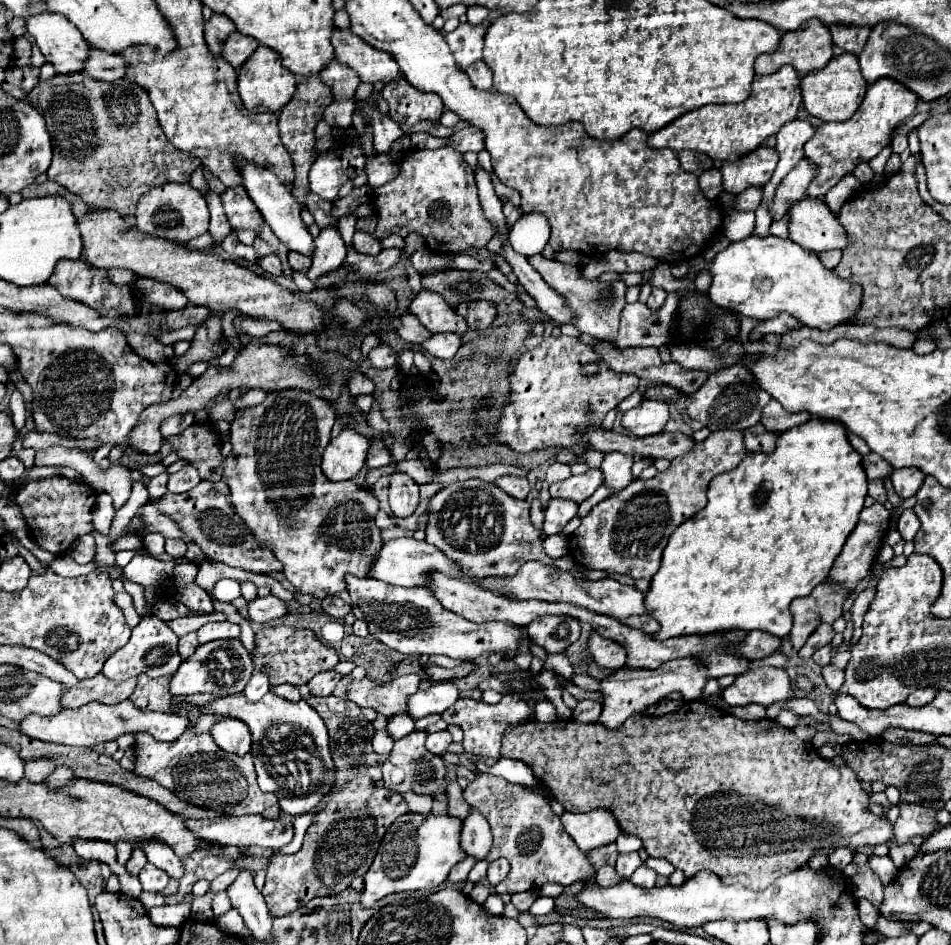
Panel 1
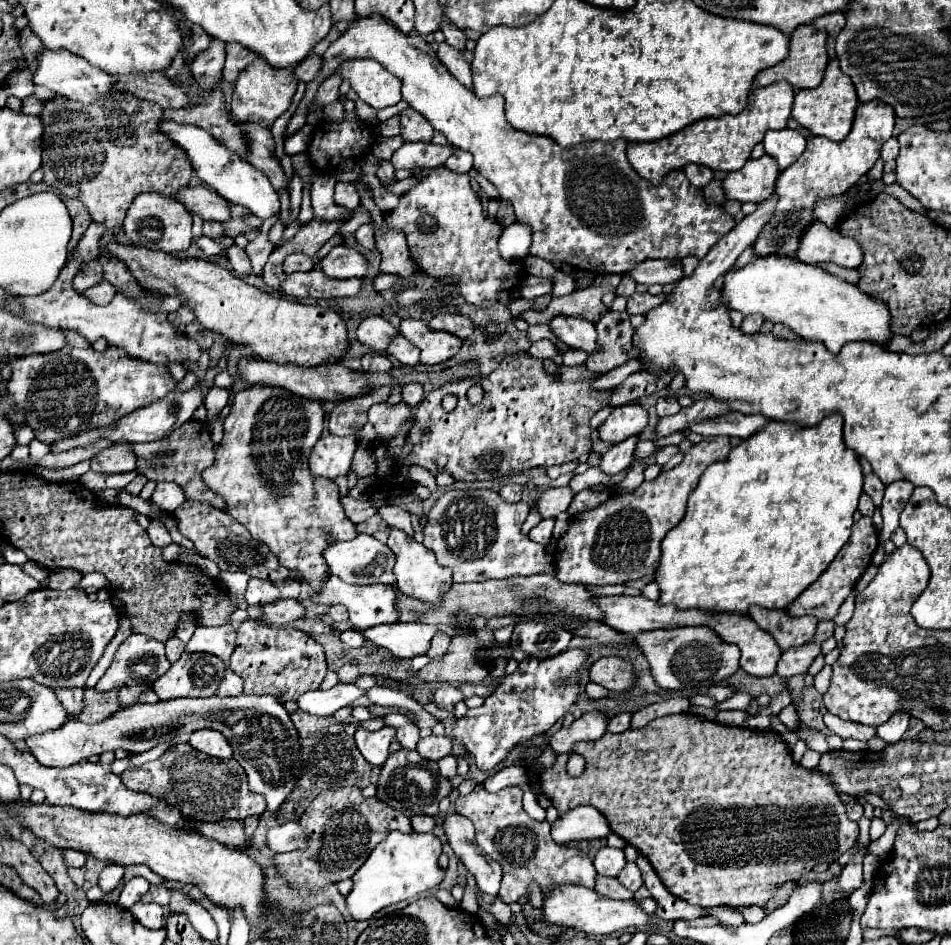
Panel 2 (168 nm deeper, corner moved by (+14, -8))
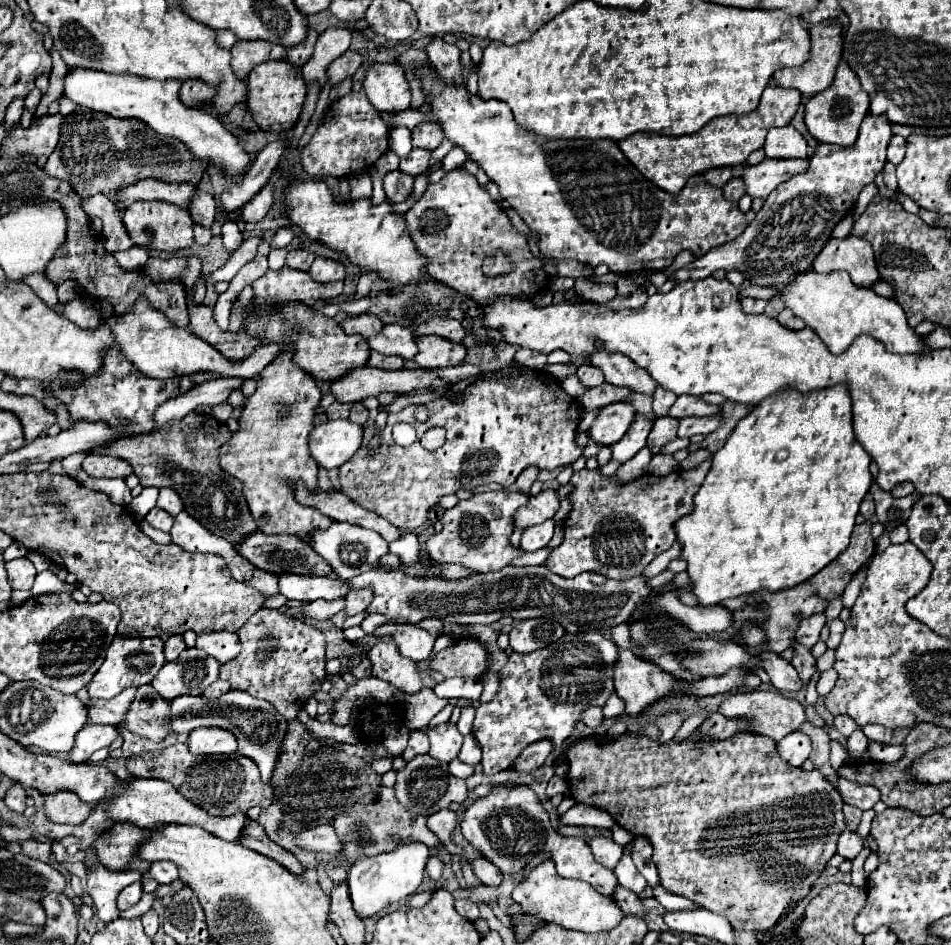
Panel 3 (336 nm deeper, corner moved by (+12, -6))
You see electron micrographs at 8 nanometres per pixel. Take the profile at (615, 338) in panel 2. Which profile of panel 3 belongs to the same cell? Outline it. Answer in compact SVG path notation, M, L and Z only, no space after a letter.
M581 364L581 366L577 368L577 376L579 376L579 380L581 380L587 388L593 388L593 386L599 386L599 384L605 382L605 380L603 380L603 370L599 370L599 368L593 366L593 364Z

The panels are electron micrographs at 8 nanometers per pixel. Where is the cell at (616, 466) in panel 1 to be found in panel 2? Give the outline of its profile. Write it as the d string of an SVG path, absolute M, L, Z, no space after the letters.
M629 438L629 440L623 440L621 444L615 444L611 446L603 456L601 456L601 470L605 474L619 474L623 472L631 460L633 460L633 452L635 452L635 446L637 446L639 438Z

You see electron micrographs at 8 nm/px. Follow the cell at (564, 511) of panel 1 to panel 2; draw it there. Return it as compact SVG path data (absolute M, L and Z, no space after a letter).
M547 518L547 520L541 520L531 532L529 532L529 538L533 540L533 542L539 542L539 544L549 544L549 540L551 540L551 534L553 534L553 518Z

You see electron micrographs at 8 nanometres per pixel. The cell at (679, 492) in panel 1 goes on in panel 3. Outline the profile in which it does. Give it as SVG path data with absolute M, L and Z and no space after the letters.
M711 456L691 468L691 470L675 470L667 476L653 476L653 474L643 474L643 478L637 478L635 482L611 482L605 476L595 476L591 470L581 470L575 472L571 482L575 484L575 490L571 492L571 502L573 510L569 512L565 520L565 538L559 548L551 552L547 558L547 568L563 578L575 578L581 572L597 572L605 578L611 580L629 580L633 576L641 576L645 566L661 552L669 550L675 544L675 532L673 524L691 512L691 502L693 496L697 494L699 486L703 484L707 472L711 466Z

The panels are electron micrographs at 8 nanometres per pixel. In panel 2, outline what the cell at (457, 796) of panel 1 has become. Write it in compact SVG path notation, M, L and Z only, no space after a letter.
M449 814L445 818L443 828L447 834L449 846L455 850L457 858L465 864L465 868L475 876L477 888L485 894L495 896L501 884L501 866L477 848L473 822L461 814Z

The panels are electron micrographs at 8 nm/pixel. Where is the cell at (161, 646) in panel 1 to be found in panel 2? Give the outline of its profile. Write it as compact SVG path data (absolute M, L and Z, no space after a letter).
M131 634L129 638L125 638L119 644L111 666L101 676L101 680L97 682L95 690L97 692L109 692L109 690L123 688L123 686L137 686L137 684L151 686L159 676L163 676L169 670L169 666L171 664L165 658L165 644L163 642L157 642L157 640L153 640L149 636L143 636L143 634Z

